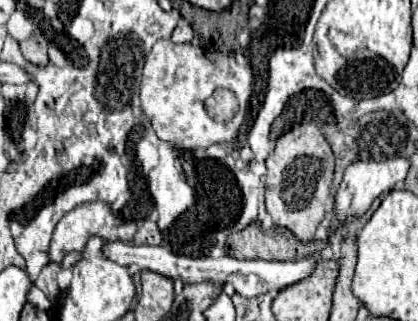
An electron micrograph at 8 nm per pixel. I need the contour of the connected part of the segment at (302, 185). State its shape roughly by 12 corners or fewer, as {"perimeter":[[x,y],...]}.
{"perimeter":[[317,124],[267,158],[273,222],[311,242],[325,216],[333,152]]}

